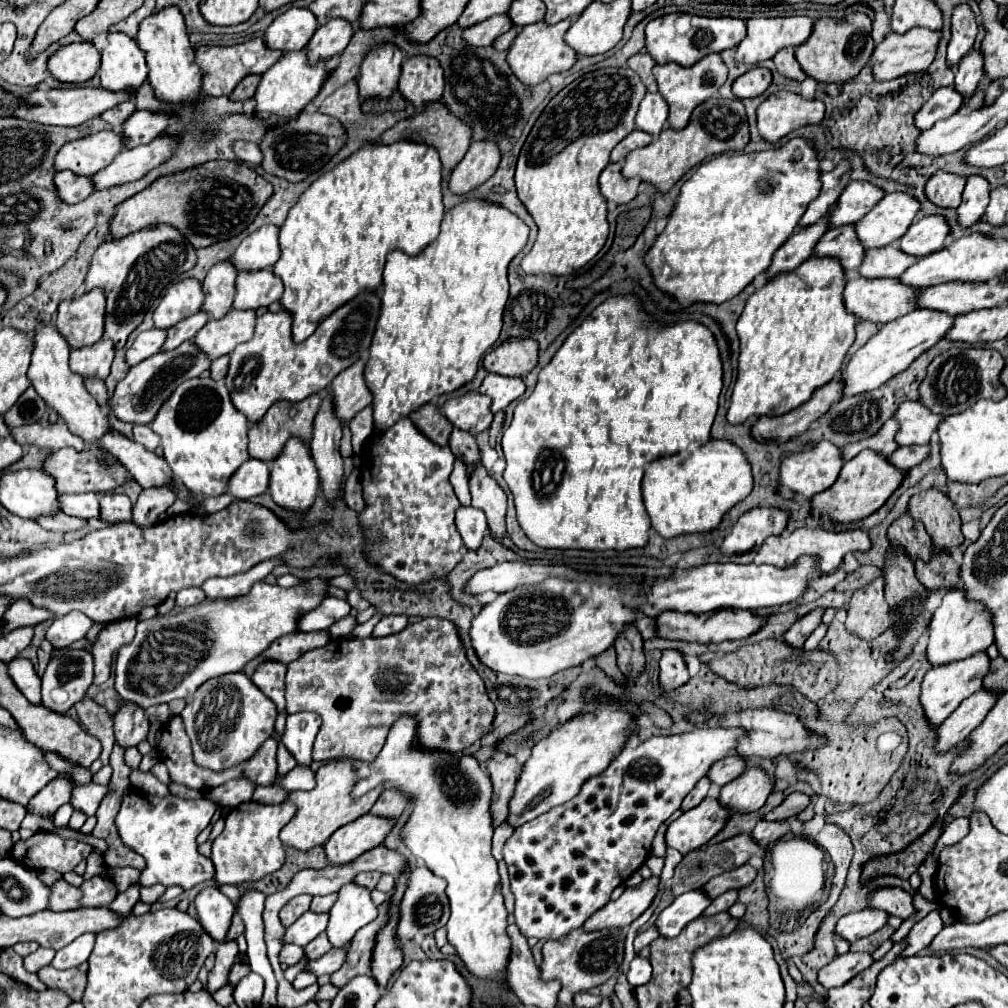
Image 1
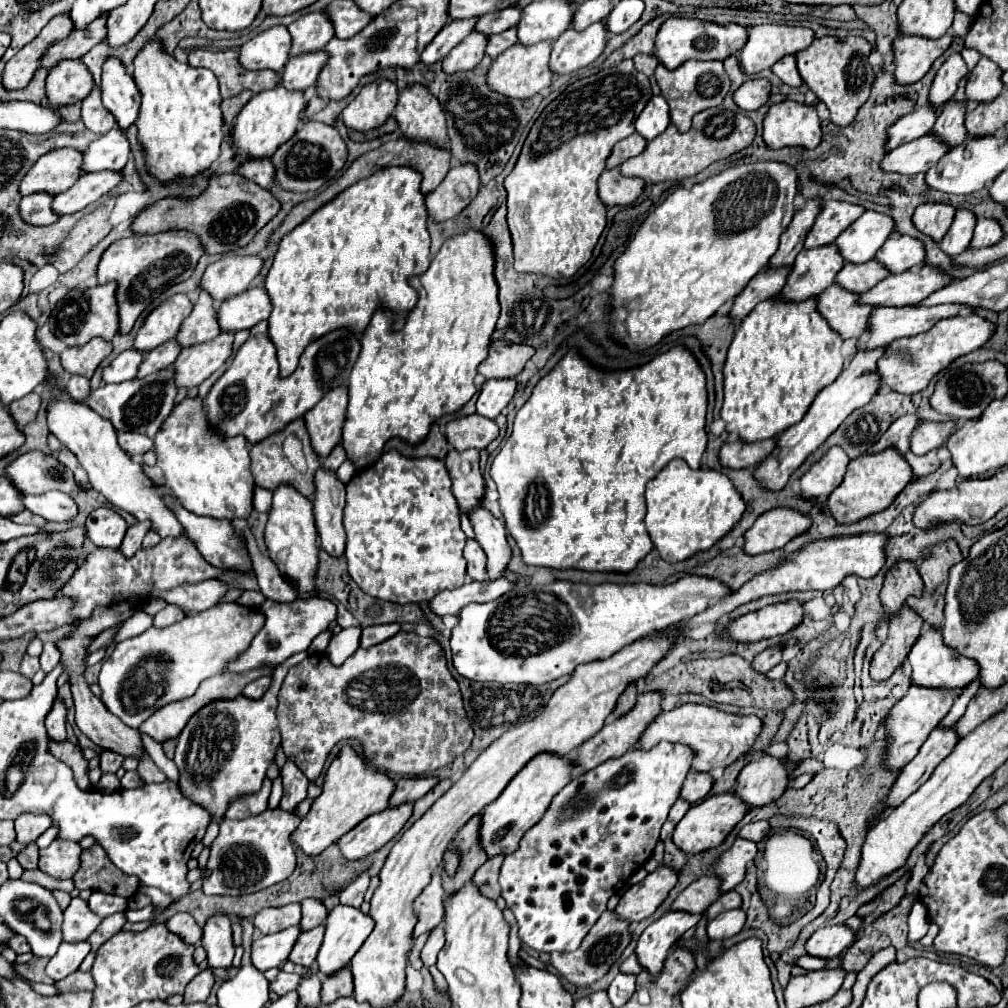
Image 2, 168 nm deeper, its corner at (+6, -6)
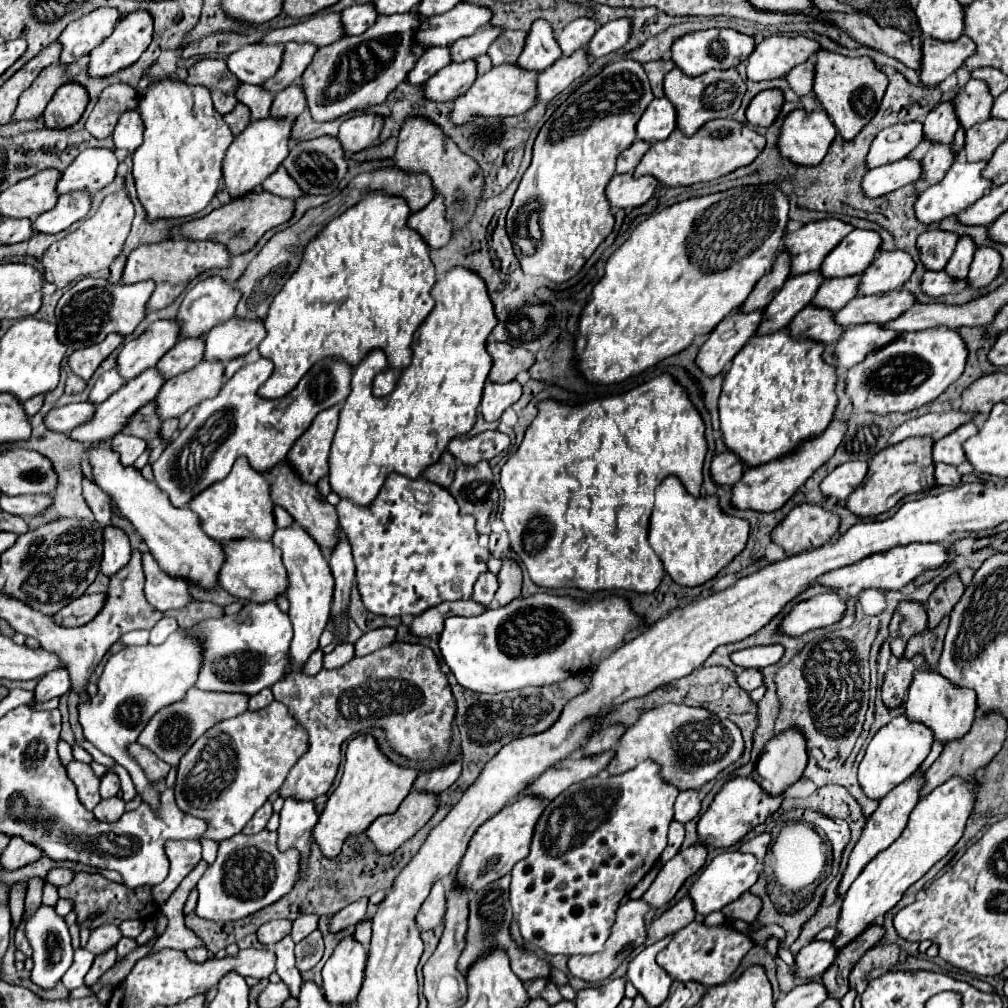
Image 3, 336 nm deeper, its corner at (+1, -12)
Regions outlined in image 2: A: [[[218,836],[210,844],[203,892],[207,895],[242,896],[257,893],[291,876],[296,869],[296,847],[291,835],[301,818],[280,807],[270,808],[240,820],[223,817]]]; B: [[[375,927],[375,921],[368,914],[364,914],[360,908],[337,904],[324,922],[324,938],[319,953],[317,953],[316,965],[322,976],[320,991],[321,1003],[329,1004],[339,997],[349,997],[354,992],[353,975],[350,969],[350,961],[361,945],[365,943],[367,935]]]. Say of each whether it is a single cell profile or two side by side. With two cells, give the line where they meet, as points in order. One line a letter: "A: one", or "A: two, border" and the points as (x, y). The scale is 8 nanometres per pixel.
A: one
B: two, border (349, 965), (345, 965), (335, 972), (322, 976)

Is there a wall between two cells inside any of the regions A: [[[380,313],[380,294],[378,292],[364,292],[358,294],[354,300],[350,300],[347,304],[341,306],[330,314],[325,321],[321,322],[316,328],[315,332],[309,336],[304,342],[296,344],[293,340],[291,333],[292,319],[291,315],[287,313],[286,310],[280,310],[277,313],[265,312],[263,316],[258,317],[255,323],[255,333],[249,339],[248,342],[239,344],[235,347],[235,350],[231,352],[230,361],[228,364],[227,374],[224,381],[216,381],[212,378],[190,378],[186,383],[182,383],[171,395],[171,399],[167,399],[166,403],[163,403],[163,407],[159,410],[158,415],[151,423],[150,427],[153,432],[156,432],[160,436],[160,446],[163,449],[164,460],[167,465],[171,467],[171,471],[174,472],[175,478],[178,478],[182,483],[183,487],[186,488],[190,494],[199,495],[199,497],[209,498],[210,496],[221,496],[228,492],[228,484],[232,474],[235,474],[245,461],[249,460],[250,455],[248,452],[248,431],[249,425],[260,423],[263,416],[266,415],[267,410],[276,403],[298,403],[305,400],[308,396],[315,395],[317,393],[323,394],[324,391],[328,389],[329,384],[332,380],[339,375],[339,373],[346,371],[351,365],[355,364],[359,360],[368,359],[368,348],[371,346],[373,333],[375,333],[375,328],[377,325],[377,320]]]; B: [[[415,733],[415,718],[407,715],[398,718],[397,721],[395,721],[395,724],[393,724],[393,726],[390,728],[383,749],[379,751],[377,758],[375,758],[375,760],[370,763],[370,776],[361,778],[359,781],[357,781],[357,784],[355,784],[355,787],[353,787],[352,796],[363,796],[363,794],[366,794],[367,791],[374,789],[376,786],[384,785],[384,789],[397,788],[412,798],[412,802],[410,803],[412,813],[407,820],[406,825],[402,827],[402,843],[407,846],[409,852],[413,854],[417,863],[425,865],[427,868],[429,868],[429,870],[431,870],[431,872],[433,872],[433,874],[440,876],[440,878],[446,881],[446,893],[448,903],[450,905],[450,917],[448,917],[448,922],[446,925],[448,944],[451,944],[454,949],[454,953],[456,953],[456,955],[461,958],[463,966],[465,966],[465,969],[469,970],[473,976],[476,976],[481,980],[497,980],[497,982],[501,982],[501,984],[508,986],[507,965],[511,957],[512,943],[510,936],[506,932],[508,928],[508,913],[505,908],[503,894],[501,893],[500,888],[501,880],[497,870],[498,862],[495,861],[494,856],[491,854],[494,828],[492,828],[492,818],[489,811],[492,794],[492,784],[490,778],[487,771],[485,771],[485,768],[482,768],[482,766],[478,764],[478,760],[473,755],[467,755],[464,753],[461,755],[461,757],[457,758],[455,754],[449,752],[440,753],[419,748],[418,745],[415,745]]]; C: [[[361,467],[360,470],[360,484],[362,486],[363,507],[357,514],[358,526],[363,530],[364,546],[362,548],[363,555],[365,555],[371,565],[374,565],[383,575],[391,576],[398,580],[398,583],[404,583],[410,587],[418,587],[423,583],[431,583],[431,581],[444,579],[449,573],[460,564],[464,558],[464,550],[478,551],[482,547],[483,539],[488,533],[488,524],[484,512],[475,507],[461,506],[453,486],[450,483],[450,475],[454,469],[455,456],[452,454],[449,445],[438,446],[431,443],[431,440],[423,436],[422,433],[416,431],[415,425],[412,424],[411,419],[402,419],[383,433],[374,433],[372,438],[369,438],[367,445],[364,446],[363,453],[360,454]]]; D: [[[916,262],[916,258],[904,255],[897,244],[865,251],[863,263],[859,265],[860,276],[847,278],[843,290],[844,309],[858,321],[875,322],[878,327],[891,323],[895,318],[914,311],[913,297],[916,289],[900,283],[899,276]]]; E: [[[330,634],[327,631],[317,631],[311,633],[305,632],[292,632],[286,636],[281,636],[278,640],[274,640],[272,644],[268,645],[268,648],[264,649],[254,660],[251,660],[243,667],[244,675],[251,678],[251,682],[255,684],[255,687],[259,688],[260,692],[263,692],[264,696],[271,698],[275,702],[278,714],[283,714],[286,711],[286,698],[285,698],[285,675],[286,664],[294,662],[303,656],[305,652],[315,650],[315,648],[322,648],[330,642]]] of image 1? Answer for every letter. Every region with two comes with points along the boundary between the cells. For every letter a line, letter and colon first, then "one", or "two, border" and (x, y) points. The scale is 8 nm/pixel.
A: two, border (224, 381), (223, 383), (230, 401), (250, 423)
B: one
C: two, border (460, 505), (454, 515), (454, 525), (465, 549)
D: two, border (860, 276), (868, 278), (895, 277), (897, 279)
E: two, border (285, 665), (281, 662), (262, 662), (250, 677)

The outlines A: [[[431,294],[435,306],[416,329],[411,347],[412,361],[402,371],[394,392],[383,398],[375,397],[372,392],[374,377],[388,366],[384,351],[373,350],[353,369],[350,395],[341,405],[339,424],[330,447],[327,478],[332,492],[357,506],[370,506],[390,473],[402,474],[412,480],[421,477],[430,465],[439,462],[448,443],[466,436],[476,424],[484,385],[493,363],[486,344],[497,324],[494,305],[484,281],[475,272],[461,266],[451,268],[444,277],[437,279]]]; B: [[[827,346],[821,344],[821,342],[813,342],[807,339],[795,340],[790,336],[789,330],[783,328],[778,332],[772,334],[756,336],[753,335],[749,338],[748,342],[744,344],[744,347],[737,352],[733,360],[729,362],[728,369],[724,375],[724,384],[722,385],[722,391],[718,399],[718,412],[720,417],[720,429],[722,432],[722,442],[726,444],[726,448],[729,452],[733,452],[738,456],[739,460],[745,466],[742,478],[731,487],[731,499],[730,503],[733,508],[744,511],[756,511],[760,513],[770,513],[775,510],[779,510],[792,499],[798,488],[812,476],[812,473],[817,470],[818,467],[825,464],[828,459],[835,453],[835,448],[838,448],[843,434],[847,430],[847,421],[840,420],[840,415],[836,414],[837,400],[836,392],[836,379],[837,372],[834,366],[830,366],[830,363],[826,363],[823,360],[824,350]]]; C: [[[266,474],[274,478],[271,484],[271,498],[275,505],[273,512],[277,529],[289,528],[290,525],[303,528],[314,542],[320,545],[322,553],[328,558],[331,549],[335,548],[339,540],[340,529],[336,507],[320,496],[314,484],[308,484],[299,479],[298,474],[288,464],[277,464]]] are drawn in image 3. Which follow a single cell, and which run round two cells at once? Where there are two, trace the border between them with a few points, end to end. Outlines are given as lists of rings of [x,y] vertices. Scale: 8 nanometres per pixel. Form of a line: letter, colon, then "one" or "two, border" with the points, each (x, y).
A: one
B: two, border (836, 414), (816, 437), (804, 441), (792, 452), (766, 463), (746, 468)
C: two, border (275, 505), (277, 504), (282, 507), (292, 517), (295, 524)

